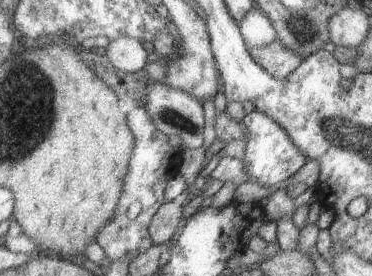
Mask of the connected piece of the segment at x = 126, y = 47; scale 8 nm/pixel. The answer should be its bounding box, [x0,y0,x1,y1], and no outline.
[106,37,150,73]

